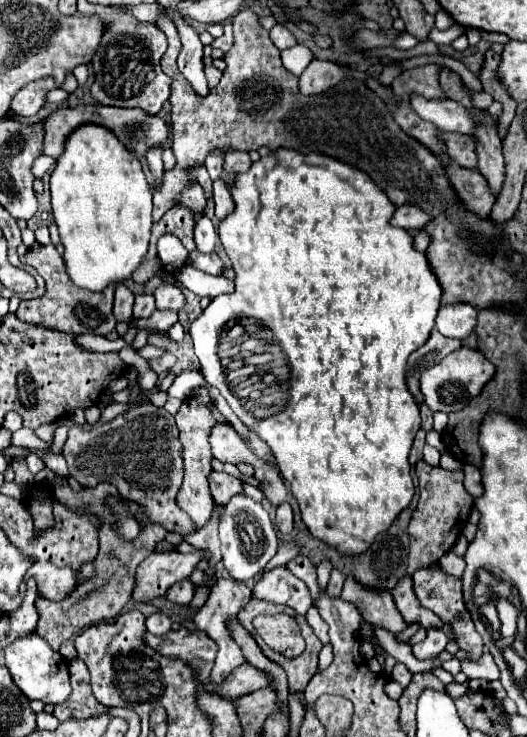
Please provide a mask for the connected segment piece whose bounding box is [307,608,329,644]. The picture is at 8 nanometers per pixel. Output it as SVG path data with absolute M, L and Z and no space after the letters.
M311 608L311 610L307 612L307 622L311 624L311 628L313 628L315 632L319 632L317 636L321 638L321 642L323 642L323 644L327 644L327 642L329 642L329 636L327 636L327 624L325 624L325 622L323 622L323 618L319 616L317 608Z

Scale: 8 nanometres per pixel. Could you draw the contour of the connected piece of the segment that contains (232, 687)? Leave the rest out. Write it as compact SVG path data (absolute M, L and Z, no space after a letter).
M245 662L243 666L239 666L239 670L233 670L223 686L213 686L213 684L207 684L205 688L213 694L219 694L223 698L239 698L243 694L251 694L259 688L267 688L269 682L267 682L267 674L255 670L255 666L251 666L249 662Z

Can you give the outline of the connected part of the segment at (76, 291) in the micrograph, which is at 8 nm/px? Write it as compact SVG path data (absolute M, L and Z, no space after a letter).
M35 242L27 250L27 254L21 258L21 262L33 266L45 278L47 292L41 298L21 300L21 304L15 312L19 320L33 322L33 324L43 324L47 328L61 330L61 332L71 332L71 334L101 334L101 336L105 336L111 330L115 330L115 326L117 326L117 320L113 316L115 286L107 286L107 290L103 290L99 294L75 286L71 282L71 278L67 278L67 266L63 262L63 256L57 252L57 248L53 244L41 246L41 244Z

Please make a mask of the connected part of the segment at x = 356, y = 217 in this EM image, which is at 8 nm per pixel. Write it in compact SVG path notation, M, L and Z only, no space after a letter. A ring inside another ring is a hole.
M273 150L269 156L253 162L251 170L235 176L235 180L231 182L231 194L235 200L235 210L225 220L221 220L219 238L235 270L235 292L213 298L211 304L201 312L201 316L197 316L191 322L189 334L195 342L195 354L201 362L201 376L207 386L219 390L219 394L229 402L231 410L237 414L237 418L253 432L257 432L261 440L269 444L273 456L277 458L281 476L291 484L291 492L299 502L303 522L307 524L311 534L325 540L331 546L337 546L339 552L359 554L367 550L373 538L381 530L385 530L403 508L409 506L415 494L415 486L409 474L411 466L407 458L409 458L413 438L421 426L421 418L419 418L419 408L415 404L415 398L411 396L405 384L405 362L413 350L417 350L427 342L435 324L437 310L441 306L443 288L427 260L427 254L413 248L413 238L405 230L391 226L391 214L395 212L397 206L387 198L387 194L383 194L383 190L379 190L379 186L375 186L375 182L371 182L371 178L367 178L367 174L355 170L353 166L347 166L345 162L335 162L335 158L318 153L303 155L297 150ZM239 316L253 316L265 322L265 326L273 326L273 338L287 354L291 366L289 376L281 376L279 384L271 384L273 388L269 388L269 392L261 392L259 398L255 396L255 392L249 394L247 398L239 398L237 392L229 388L229 382L223 376L223 366L217 356L217 342L221 336L221 328L231 318L239 318Z

